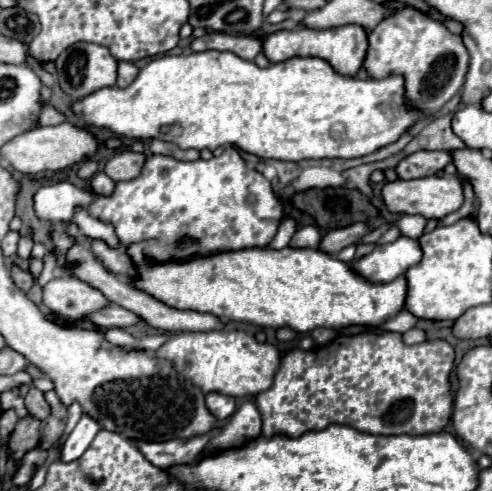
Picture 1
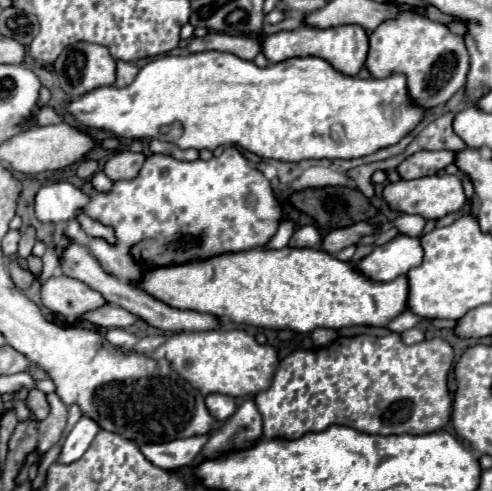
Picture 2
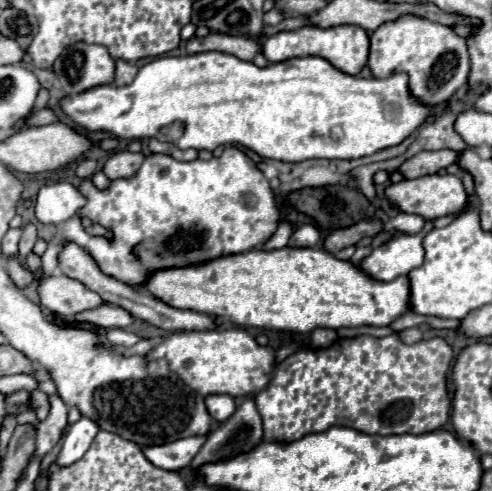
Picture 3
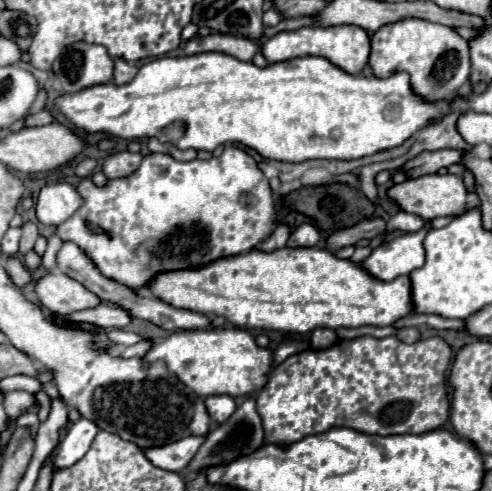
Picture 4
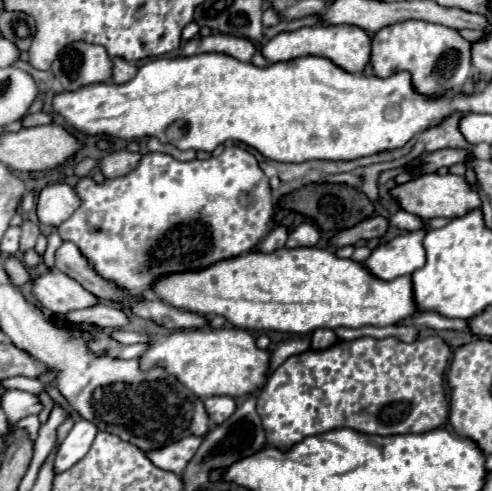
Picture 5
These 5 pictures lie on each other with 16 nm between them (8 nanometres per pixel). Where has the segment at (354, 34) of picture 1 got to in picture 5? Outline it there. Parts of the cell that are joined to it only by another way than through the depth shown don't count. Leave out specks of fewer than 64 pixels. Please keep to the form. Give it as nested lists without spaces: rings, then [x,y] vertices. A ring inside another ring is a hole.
[[[310,26],[310,28],[300,28],[294,32],[280,32],[260,48],[262,56],[274,64],[274,62],[284,62],[300,56],[322,56],[332,60],[336,66],[344,68],[346,72],[362,72],[364,66],[368,64],[370,58],[370,36],[356,26]]]

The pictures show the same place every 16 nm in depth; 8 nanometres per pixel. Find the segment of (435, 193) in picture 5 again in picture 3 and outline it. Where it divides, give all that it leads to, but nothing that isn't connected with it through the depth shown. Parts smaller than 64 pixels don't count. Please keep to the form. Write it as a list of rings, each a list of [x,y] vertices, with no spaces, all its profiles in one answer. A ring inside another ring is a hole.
[[[432,174],[432,176],[422,176],[422,178],[416,178],[416,180],[402,180],[402,182],[396,182],[396,184],[390,184],[386,190],[386,200],[400,212],[406,212],[406,214],[418,214],[426,220],[436,220],[436,218],[442,218],[442,216],[448,216],[448,214],[456,214],[456,212],[462,212],[466,204],[474,204],[476,198],[468,198],[466,192],[464,192],[464,186],[462,186],[462,180],[458,176],[450,176],[450,174],[444,174],[444,176],[438,176],[438,174]]]

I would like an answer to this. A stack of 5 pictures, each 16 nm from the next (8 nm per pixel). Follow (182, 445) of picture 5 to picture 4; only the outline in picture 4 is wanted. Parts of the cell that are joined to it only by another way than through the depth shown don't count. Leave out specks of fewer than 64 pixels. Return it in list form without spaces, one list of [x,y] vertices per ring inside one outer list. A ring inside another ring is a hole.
[[[188,436],[188,438],[176,440],[172,444],[144,448],[144,454],[154,466],[180,474],[190,464],[190,460],[196,456],[196,452],[204,444],[204,440],[206,440],[204,436]]]

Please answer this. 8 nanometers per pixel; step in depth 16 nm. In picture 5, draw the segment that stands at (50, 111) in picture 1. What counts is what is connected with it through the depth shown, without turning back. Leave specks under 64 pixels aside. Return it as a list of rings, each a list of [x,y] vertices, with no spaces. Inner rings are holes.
[[[36,112],[36,114],[26,114],[22,124],[24,126],[42,126],[42,124],[50,124],[52,116],[48,112]]]

